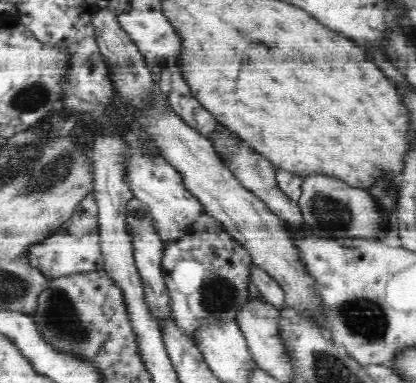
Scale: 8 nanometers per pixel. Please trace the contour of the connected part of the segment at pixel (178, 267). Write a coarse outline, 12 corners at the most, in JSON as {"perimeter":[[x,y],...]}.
{"perimeter":[[209,214],[165,247],[174,323],[237,322],[252,253]]}

